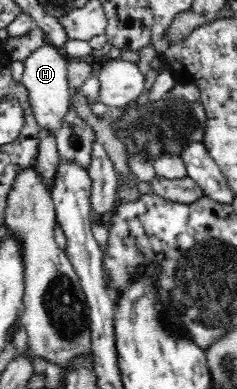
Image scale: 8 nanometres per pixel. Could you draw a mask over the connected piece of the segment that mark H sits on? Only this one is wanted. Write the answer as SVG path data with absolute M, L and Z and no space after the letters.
M49 43L35 49L27 59L23 60L24 72L21 82L28 90L28 98L34 116L40 129L48 129L55 134L63 127L65 115L69 111L71 93L66 68L68 62L69 58L63 54L62 50L49 45Z

